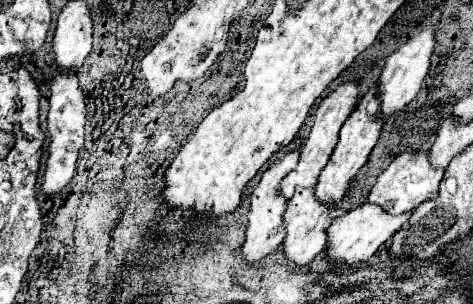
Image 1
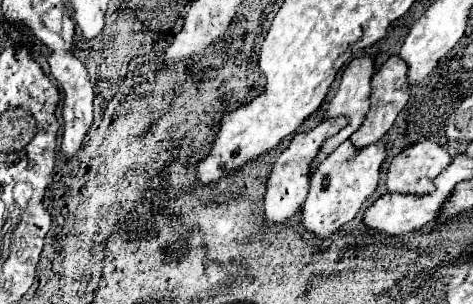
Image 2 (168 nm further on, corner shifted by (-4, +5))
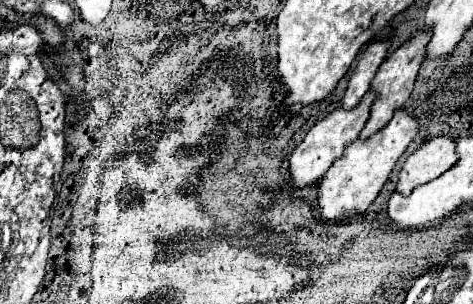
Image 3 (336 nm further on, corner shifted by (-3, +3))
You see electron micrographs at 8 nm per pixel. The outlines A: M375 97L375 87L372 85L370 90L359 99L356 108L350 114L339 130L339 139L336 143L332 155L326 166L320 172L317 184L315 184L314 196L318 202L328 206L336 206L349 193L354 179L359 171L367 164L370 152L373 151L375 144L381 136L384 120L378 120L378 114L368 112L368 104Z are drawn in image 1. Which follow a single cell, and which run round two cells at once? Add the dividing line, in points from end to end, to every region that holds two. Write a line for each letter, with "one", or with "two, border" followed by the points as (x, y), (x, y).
A: one

